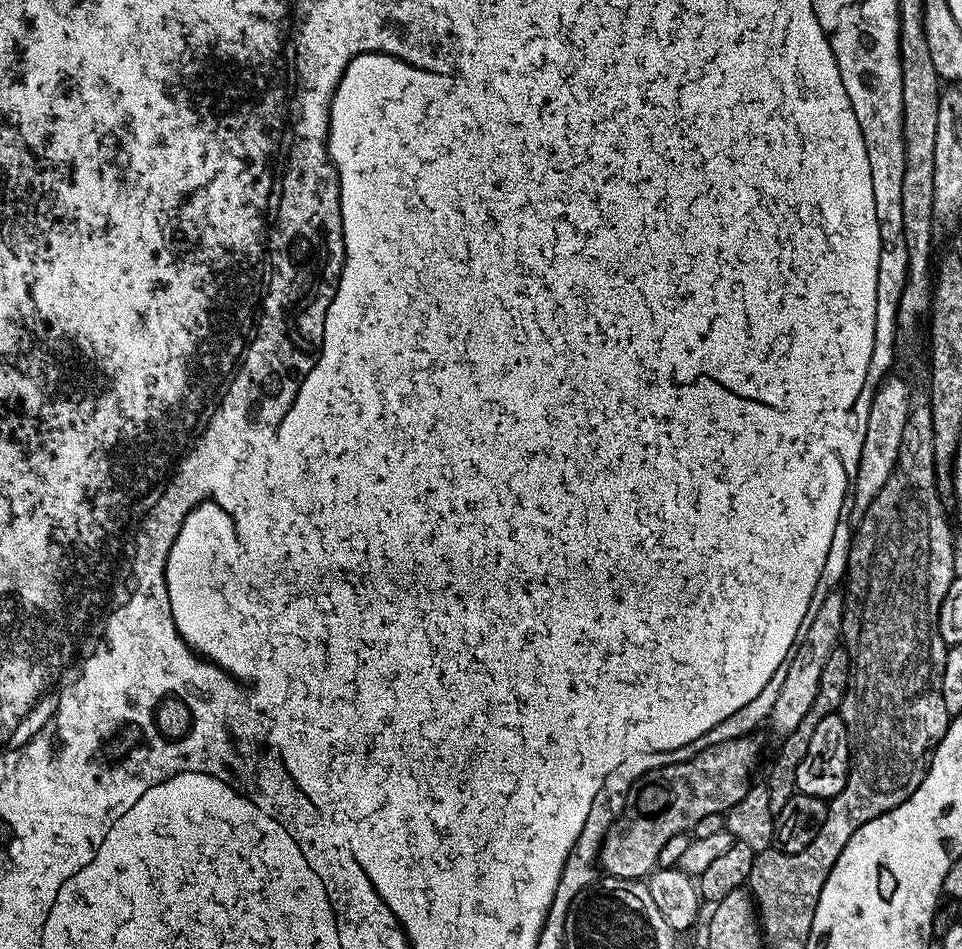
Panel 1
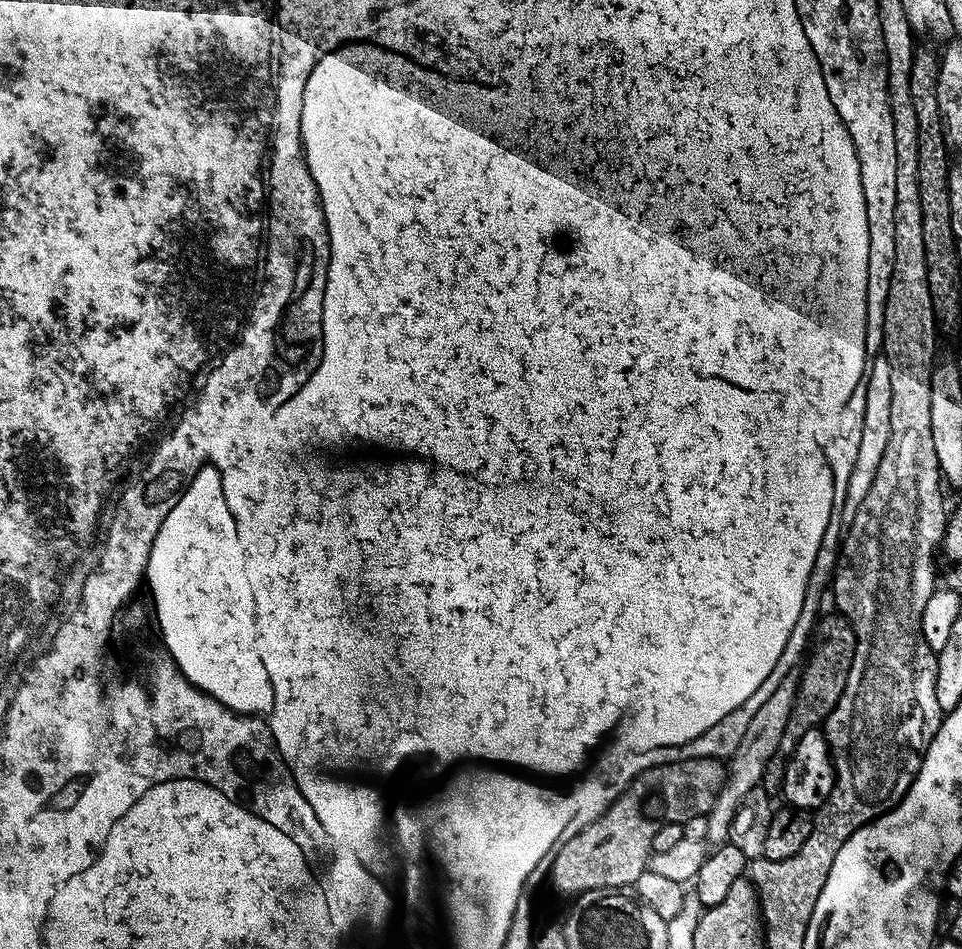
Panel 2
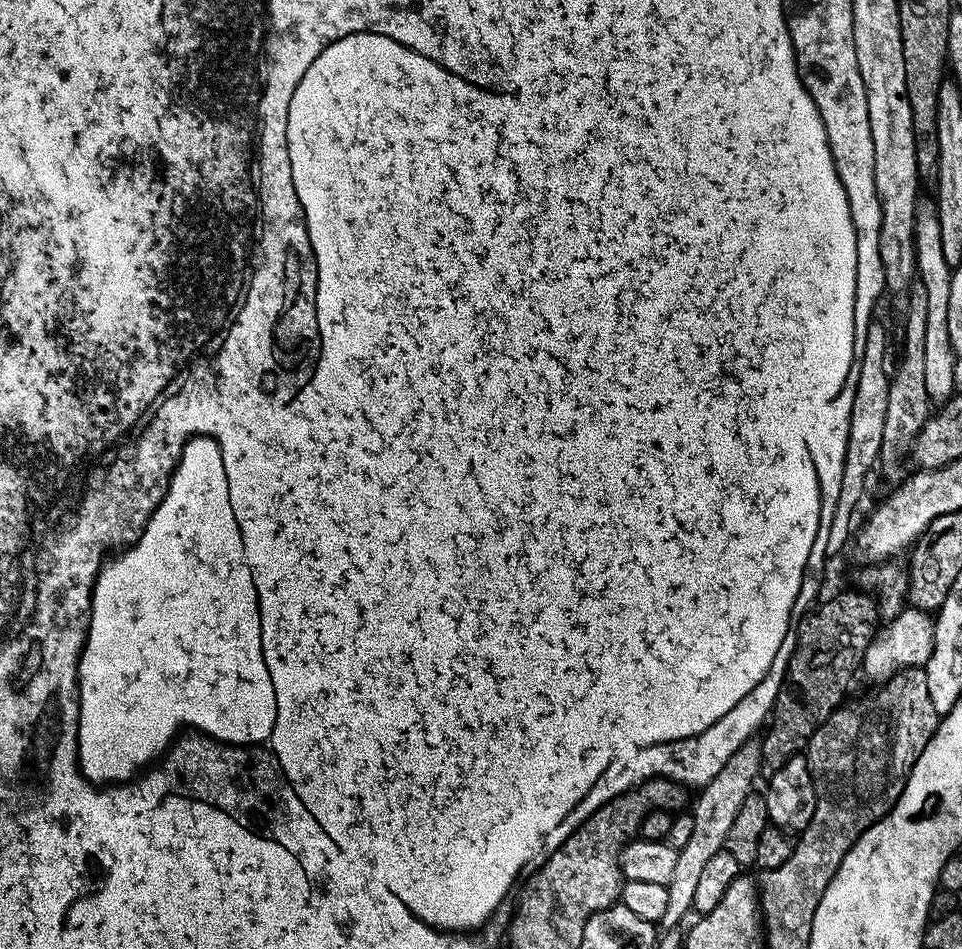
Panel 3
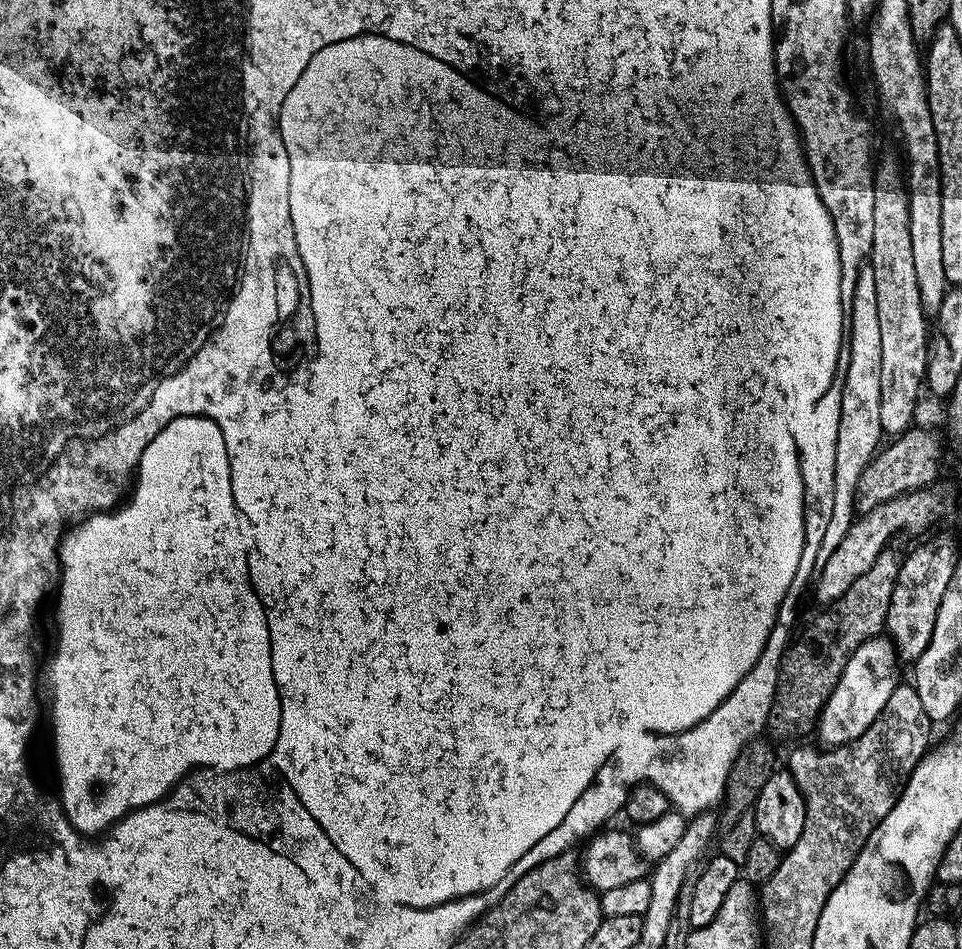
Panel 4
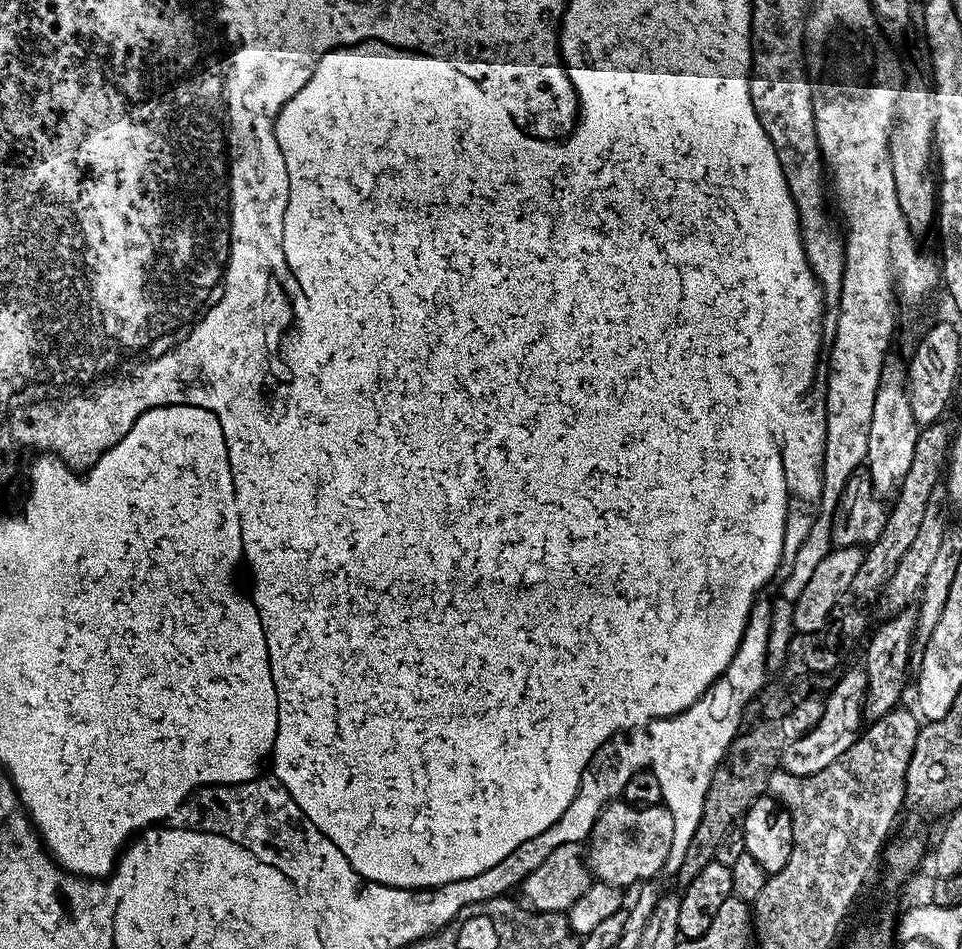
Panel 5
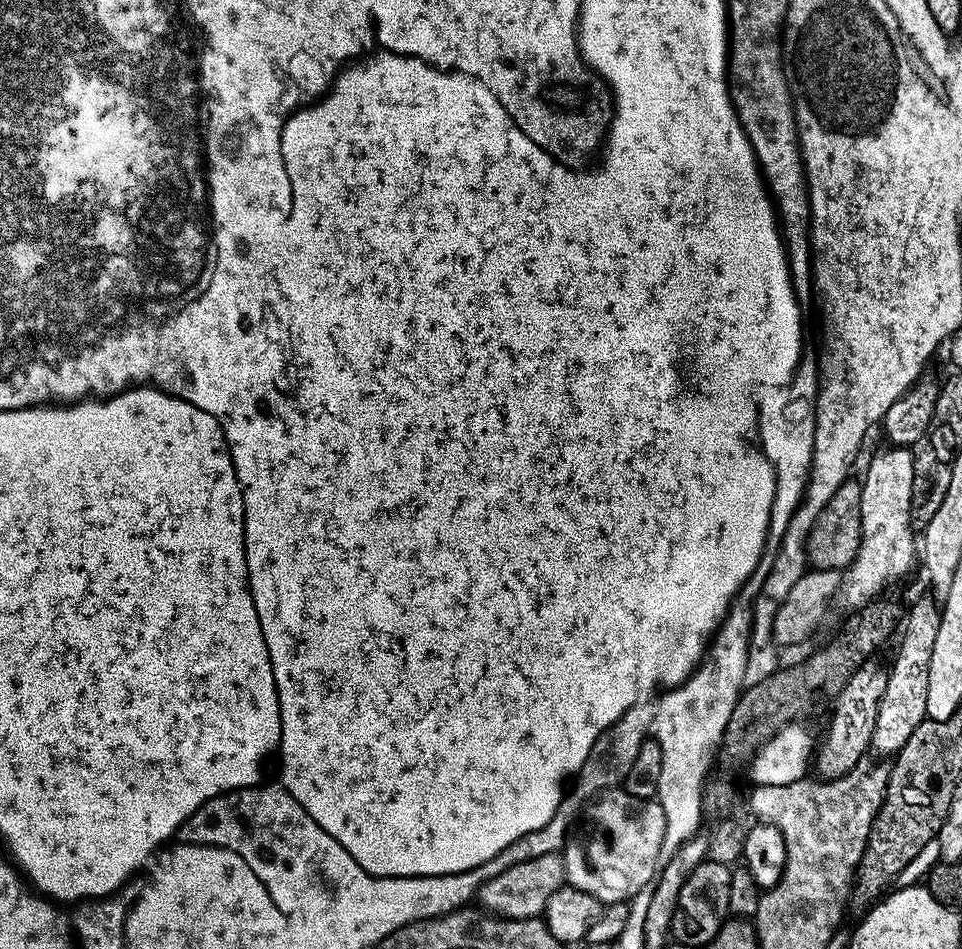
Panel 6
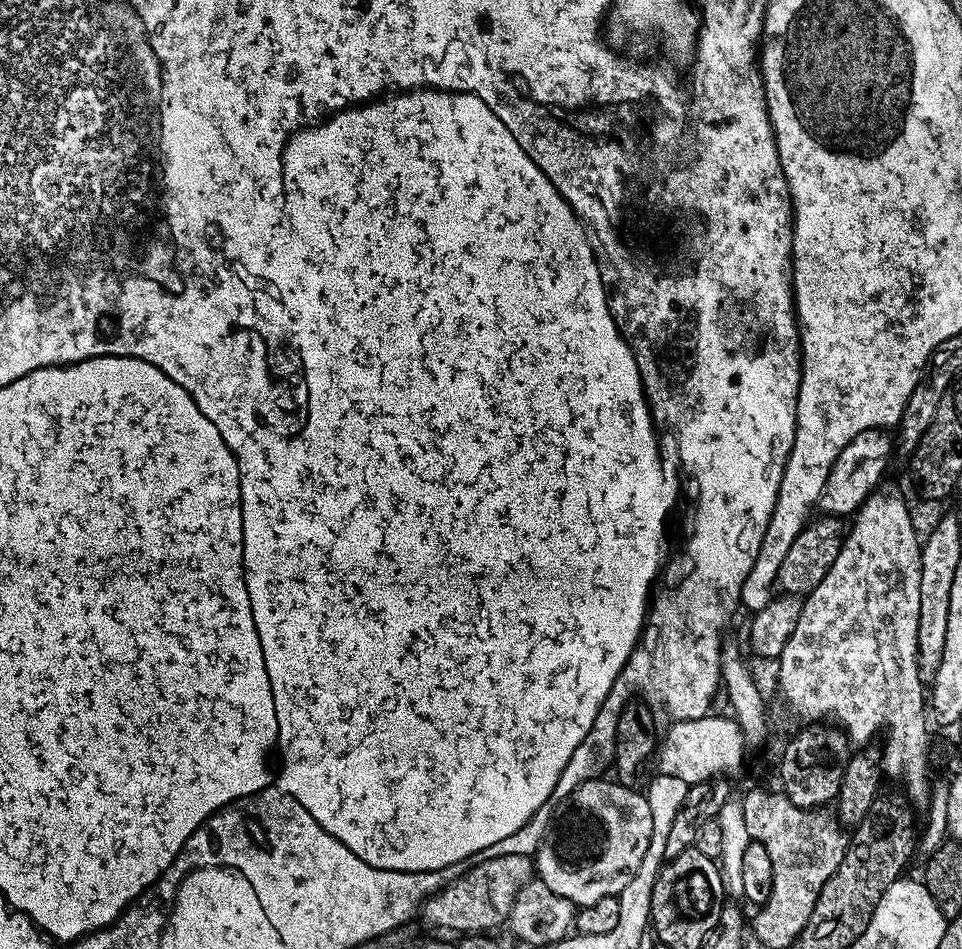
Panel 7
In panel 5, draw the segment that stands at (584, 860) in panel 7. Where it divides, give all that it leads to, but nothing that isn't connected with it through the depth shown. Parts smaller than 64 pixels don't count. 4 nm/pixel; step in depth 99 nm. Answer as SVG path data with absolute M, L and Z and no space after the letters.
M617 798L606 804L598 814L586 841L586 856L599 883L628 890L631 884L636 886L641 882L651 881L656 878L652 876L664 872L664 863L673 842L674 818L671 808L664 807L663 803L641 808Z

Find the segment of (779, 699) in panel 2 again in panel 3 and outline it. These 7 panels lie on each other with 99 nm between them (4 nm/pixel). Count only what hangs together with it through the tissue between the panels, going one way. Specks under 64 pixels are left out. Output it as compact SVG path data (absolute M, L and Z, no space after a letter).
M756 738L738 746L738 750L730 754L730 762L726 762L726 766L722 766L718 774L714 774L709 784L699 789L700 797L697 798L696 805L694 800L690 808L690 814L694 818L694 834L690 834L690 842L686 842L686 846L679 848L678 866L674 870L674 878L668 883L670 902L666 906L666 914L662 921L665 929L675 929L680 924L679 920L690 912L694 902L694 885L702 875L707 860L722 851L726 842L726 830L730 830L730 825L734 823L734 817L738 815L738 806L742 806L742 802L746 802L746 798L753 795L752 783L755 782L756 776L761 775L761 747L761 741Z

